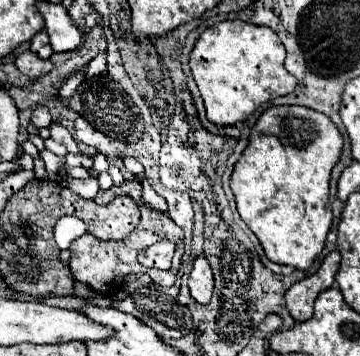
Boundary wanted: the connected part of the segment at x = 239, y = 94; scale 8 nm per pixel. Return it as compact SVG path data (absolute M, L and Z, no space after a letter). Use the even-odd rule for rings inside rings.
M225 20L201 32L191 52L191 72L207 108L207 118L217 126L247 120L261 104L295 90L297 80L283 66L285 48L267 26L243 20Z

